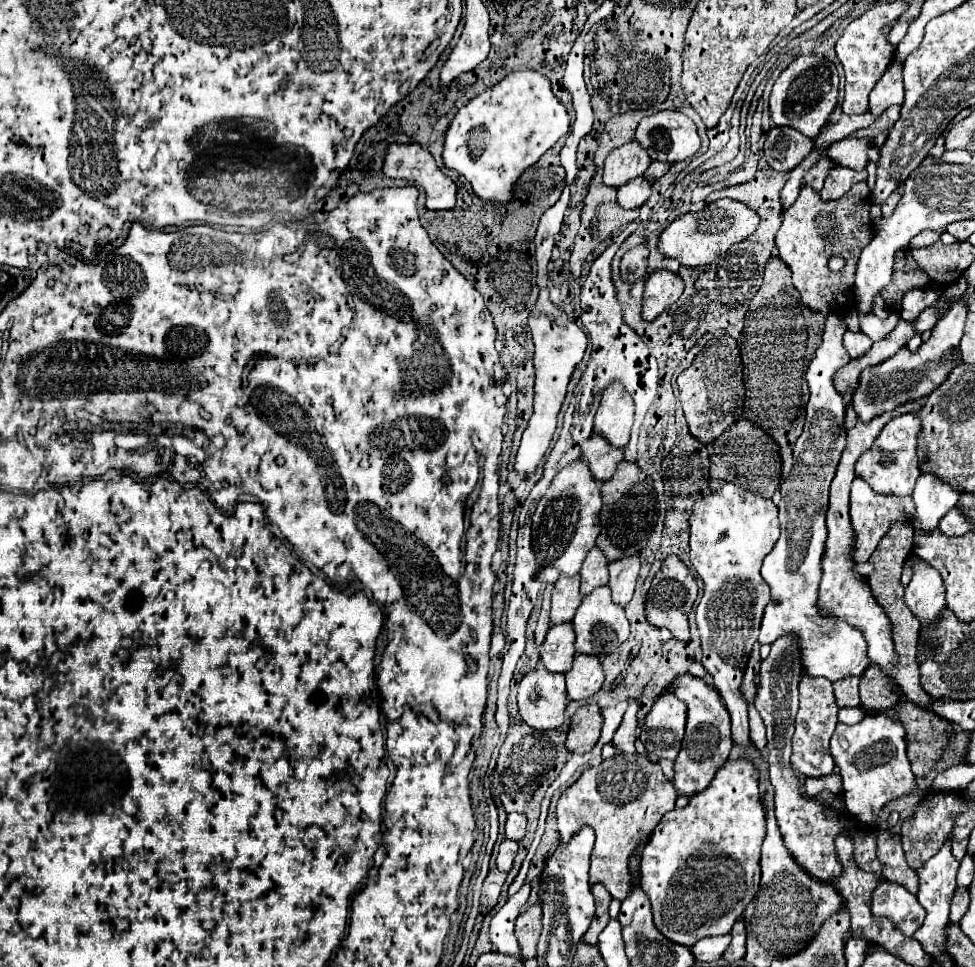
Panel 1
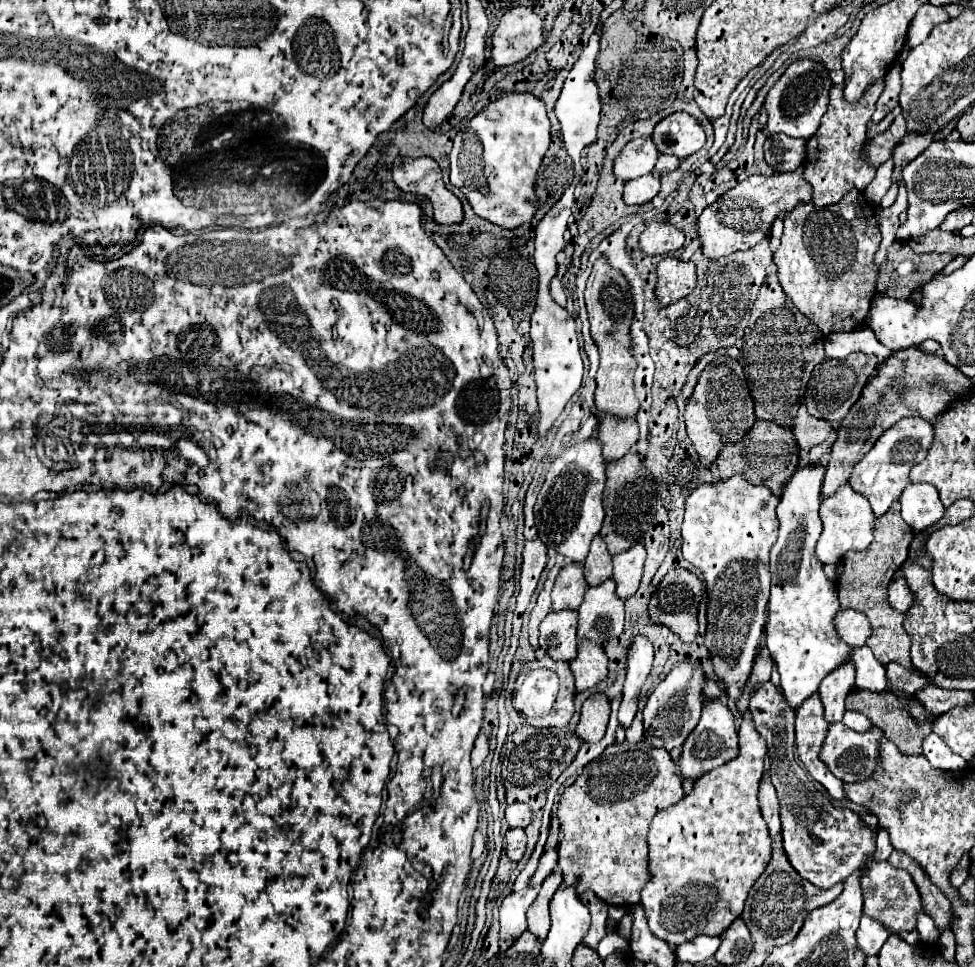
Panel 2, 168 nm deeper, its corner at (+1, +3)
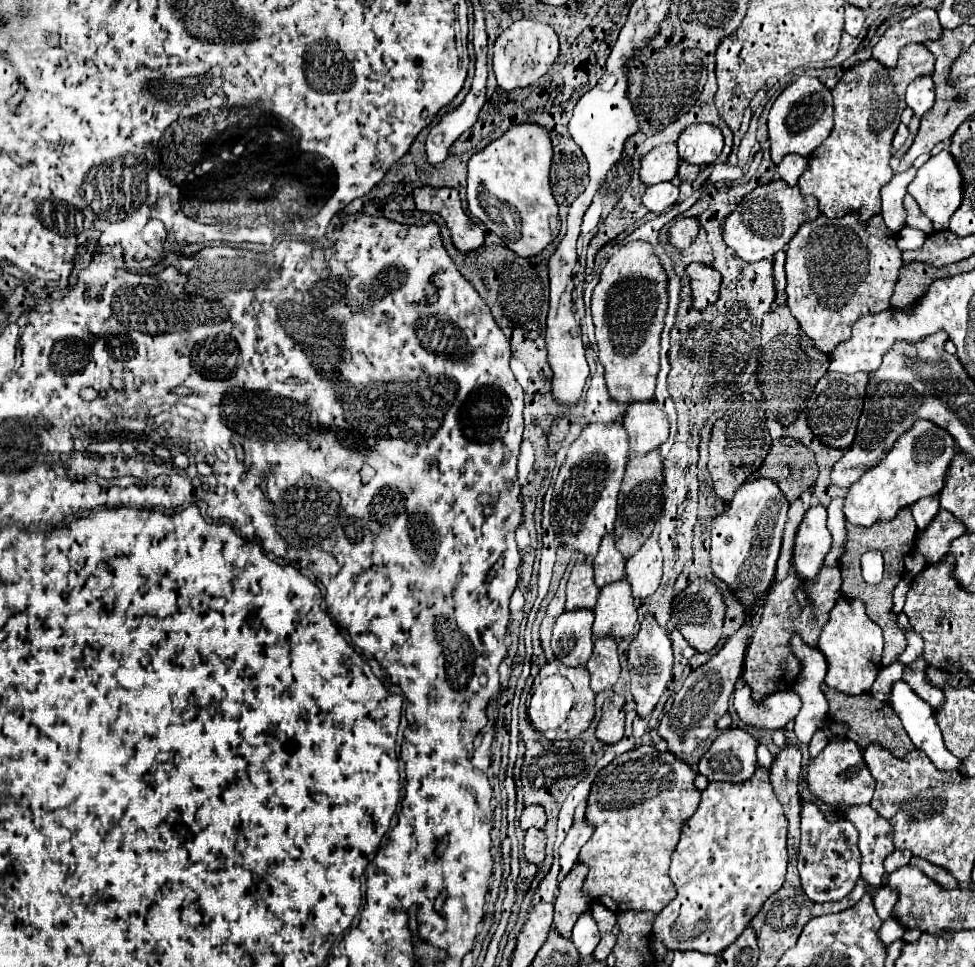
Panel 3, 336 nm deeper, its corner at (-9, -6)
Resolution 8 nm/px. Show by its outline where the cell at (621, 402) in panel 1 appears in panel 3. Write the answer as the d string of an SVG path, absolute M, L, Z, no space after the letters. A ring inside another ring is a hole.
M631 241L623 245L601 271L601 281L593 291L591 313L595 321L595 337L599 361L605 367L605 381L617 403L643 403L655 393L659 373L659 341L667 315L667 273L653 245L647 241Z

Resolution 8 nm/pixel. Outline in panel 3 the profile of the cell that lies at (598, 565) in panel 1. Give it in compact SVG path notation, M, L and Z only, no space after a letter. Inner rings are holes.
M607 533L603 537L599 553L593 559L593 569L595 569L595 585L597 587L605 587L605 585L625 577L625 557L617 551L613 533Z

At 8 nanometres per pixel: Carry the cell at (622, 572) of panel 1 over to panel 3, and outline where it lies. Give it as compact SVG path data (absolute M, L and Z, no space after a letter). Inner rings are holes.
M649 537L643 547L627 559L627 581L633 585L633 597L645 599L653 595L661 581L661 547L655 537Z

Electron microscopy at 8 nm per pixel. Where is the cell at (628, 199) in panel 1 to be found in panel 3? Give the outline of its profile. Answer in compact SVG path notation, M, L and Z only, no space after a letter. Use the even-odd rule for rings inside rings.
M665 181L647 187L643 195L643 205L653 213L663 213L677 201L677 197L679 197L679 187L675 187L671 181Z

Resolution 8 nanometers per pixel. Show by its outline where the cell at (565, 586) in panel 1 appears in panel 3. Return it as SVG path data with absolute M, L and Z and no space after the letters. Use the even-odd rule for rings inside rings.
M579 557L567 581L567 609L593 609L597 595L599 587L593 583L591 559Z

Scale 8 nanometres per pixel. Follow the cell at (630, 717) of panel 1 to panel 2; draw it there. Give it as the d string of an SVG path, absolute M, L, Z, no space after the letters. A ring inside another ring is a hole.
M637 636L629 650L627 680L625 680L625 688L623 688L623 702L619 708L619 724L623 728L629 728L635 718L639 690L651 670L651 662L653 662L653 644L647 638Z

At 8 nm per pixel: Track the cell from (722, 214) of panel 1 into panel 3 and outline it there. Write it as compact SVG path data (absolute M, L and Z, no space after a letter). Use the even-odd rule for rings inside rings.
M777 179L767 185L759 185L743 197L743 201L725 221L725 243L743 261L773 259L777 251L787 247L797 229L805 221L813 221L817 215L819 209L815 197L803 197L799 193L799 187L789 187L783 179Z

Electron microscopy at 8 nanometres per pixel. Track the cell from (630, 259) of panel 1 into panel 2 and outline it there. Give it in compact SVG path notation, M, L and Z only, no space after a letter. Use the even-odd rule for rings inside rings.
M651 222L639 238L639 248L647 256L675 252L683 246L685 236L669 222Z

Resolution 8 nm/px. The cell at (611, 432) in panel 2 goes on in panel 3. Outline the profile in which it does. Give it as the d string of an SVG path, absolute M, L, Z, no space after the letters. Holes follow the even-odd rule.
M655 399L647 403L631 403L623 425L629 435L629 449L633 455L645 455L657 449L669 437L669 417L661 411Z

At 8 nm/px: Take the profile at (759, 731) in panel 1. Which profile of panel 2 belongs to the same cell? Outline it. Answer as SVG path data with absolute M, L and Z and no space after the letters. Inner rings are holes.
M743 714L743 722L739 728L739 752L729 764L719 766L703 774L689 796L681 802L657 812L651 822L647 842L649 842L649 872L651 878L641 892L641 904L645 908L651 932L669 942L671 946L679 946L683 942L693 940L699 934L721 936L735 918L743 912L743 902L765 870L771 858L771 838L769 830L761 818L757 790L761 776L765 772L765 754L767 744L757 728L753 726L751 714Z

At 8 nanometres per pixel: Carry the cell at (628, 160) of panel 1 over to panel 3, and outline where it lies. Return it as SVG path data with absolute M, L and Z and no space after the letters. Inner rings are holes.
M675 143L659 145L641 159L639 175L645 185L657 185L663 181L671 181L677 175L679 165L681 165L681 159Z

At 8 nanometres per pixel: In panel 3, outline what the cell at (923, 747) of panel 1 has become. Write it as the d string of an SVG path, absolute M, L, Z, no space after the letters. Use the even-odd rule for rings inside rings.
M823 683L823 695L829 701L829 719L833 723L845 725L847 727L845 739L855 741L861 747L861 751L865 751L867 743L879 743L881 747L889 749L895 757L905 757L905 753L915 749L909 735L903 731L901 719L895 715L895 711L891 711L891 705L887 701L879 701L871 693L863 693L857 697L843 695L841 691L831 691L831 687L827 687L825 683Z

